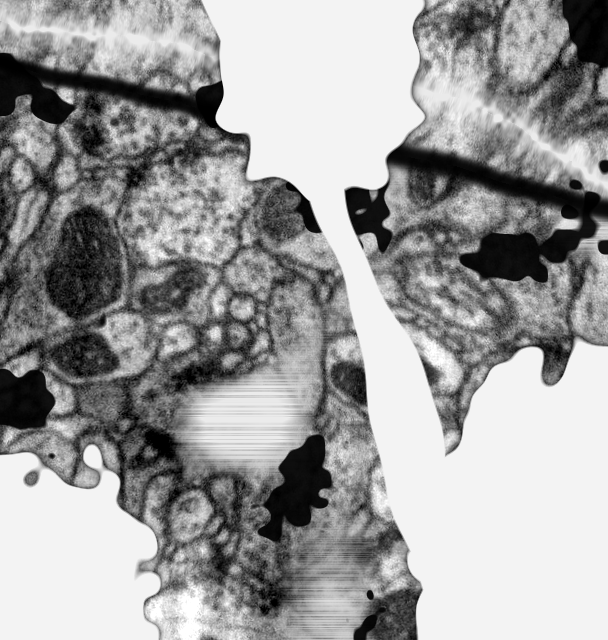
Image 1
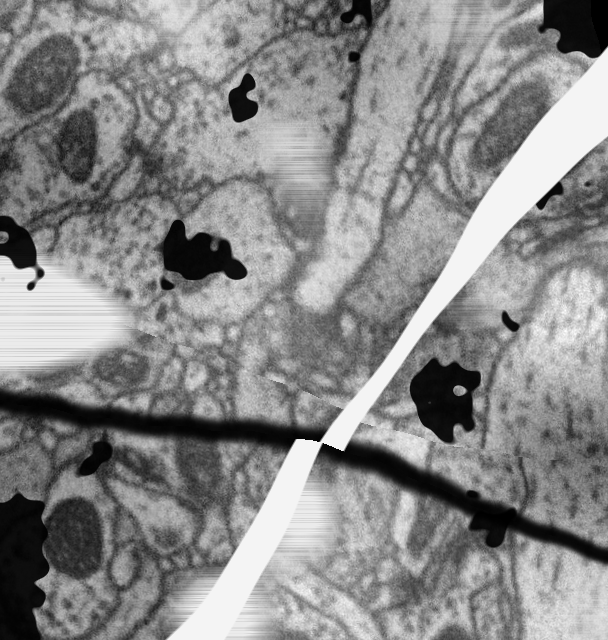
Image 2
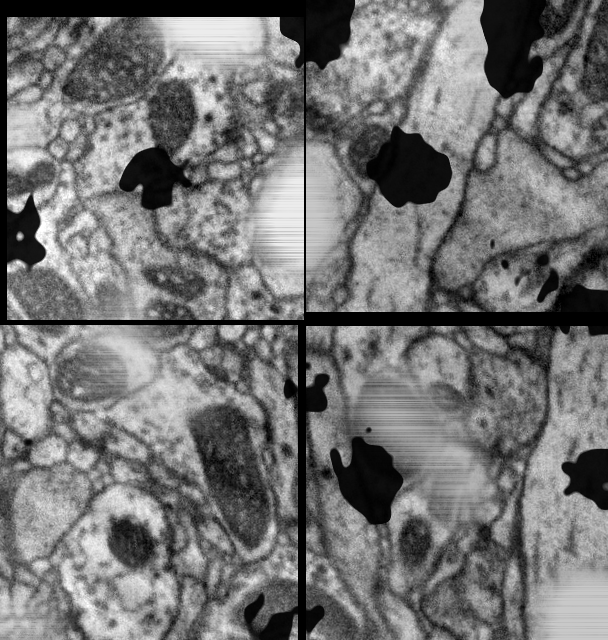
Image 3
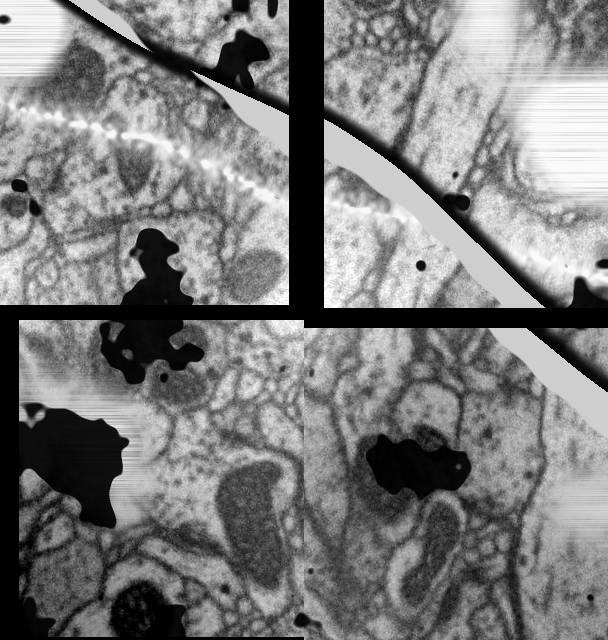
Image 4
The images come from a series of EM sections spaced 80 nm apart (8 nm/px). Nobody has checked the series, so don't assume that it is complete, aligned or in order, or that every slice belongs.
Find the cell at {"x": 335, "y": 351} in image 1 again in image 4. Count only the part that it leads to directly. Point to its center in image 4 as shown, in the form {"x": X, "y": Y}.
{"x": 430, "y": 415}

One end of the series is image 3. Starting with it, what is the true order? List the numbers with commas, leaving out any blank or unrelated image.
3, 4, 2, 1

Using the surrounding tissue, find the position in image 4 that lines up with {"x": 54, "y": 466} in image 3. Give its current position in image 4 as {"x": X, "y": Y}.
{"x": 59, "y": 550}

